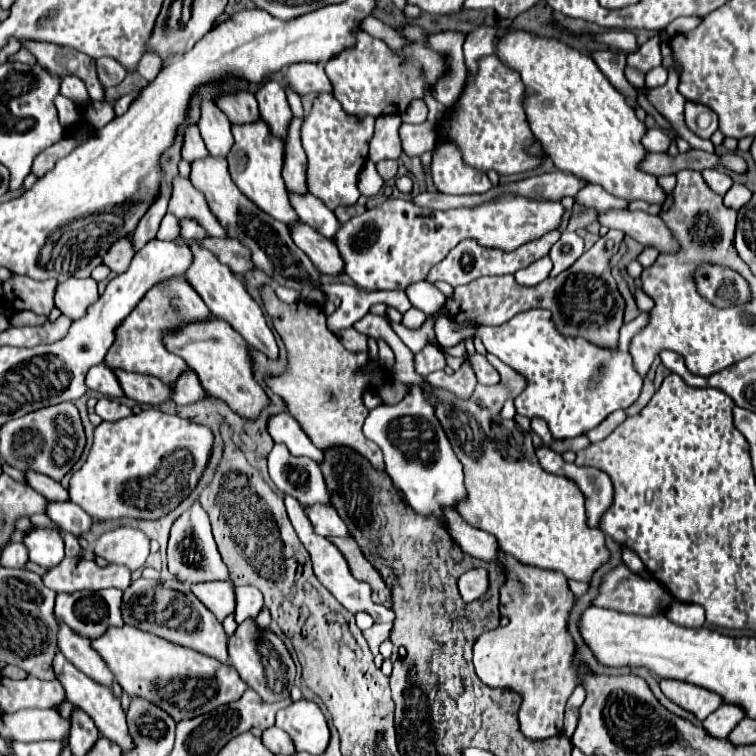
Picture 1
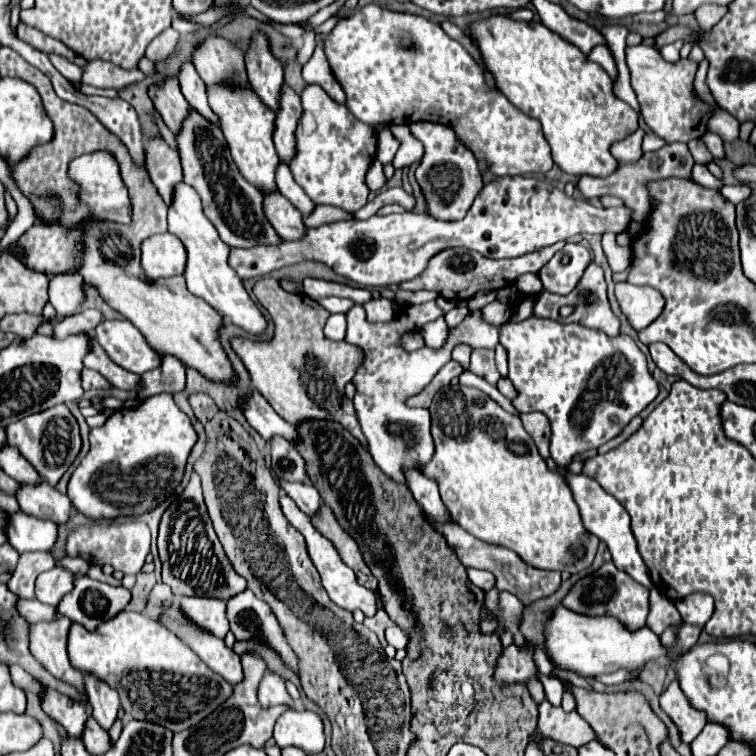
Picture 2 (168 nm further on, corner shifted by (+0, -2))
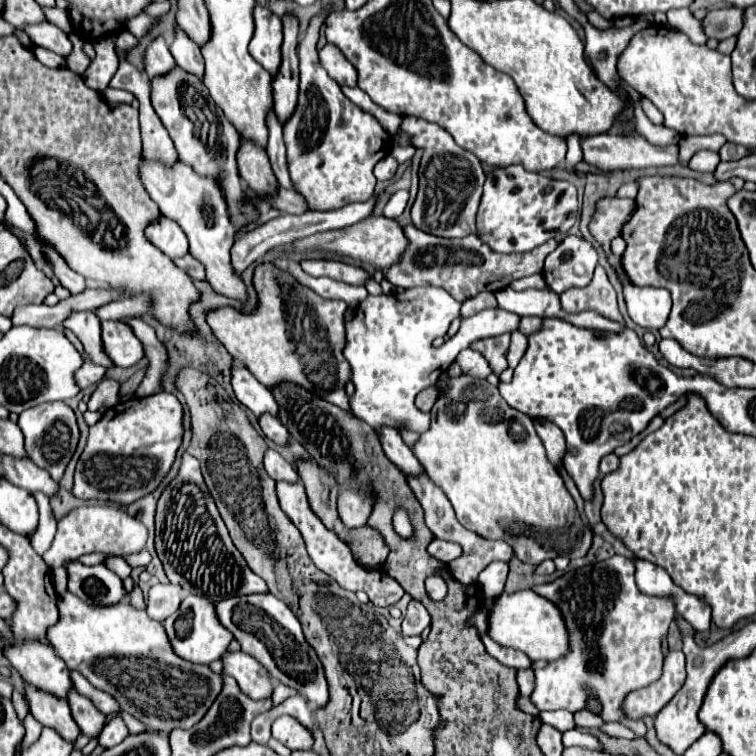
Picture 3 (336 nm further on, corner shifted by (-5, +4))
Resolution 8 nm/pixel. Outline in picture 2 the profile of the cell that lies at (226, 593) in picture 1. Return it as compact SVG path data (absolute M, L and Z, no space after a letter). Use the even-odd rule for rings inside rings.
M181 598L181 612L199 628L205 628L217 638L225 638L229 632L229 622L225 616L225 602L217 598Z

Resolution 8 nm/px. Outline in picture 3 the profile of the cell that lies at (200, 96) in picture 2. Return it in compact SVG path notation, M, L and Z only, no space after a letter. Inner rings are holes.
M176 30L174 42L170 44L170 52L182 70L186 70L202 80L204 60L202 60L200 48L194 46L194 42L190 42L190 38L186 38L186 34L182 34L182 30Z

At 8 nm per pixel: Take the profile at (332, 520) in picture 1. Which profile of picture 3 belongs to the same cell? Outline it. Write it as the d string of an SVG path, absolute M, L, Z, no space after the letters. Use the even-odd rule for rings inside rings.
M268 450L266 452L266 458L264 458L264 466L266 466L266 472L270 474L270 478L274 478L276 482L278 480L284 480L284 482L290 482L290 484L298 484L300 480L300 474L296 470L294 464L286 462L278 452L274 450Z

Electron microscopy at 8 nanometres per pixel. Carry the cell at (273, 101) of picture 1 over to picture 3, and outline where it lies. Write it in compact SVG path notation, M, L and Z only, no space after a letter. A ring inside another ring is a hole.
M256 6L254 24L256 30L250 42L250 54L270 76L276 76L282 60L282 20L268 8Z

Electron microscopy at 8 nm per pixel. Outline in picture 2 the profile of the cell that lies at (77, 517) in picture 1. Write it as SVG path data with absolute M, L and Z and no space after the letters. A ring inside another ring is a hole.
M47 482L39 484L19 484L17 488L19 508L41 520L51 520L55 524L65 524L71 514L71 502L67 494L57 492Z

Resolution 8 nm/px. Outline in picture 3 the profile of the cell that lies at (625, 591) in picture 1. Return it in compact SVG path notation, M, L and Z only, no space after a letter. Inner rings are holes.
M612 556L604 562L596 562L578 570L568 570L564 576L556 578L550 584L534 588L544 598L550 598L566 618L566 626L570 630L570 642L574 642L574 650L558 662L550 662L546 668L536 670L536 688L532 692L532 704L538 710L558 710L566 708L570 712L586 708L588 692L600 698L602 702L602 718L606 722L618 722L628 726L638 738L646 736L646 726L640 720L630 720L624 710L624 698L638 690L654 684L662 676L662 640L668 632L670 622L676 616L676 602L670 596L648 596L640 592L634 580L634 562L624 556Z

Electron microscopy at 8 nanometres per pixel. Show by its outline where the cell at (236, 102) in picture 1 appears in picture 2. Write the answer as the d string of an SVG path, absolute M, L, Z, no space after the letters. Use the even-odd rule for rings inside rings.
M207 36L203 38L195 52L193 64L197 74L205 84L219 84L219 82L245 82L245 62L243 52L231 42L221 36Z

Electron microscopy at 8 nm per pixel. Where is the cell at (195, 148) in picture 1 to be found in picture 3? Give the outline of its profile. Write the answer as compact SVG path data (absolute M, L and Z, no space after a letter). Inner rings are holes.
M156 38L148 46L144 62L146 62L146 74L150 80L156 76L166 76L168 72L172 72L176 68L176 62L174 62L164 38Z

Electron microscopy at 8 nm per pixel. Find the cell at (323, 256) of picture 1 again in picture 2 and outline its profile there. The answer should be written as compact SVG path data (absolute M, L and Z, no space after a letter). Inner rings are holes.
M269 192L269 196L263 194L265 204L265 216L273 224L275 232L285 240L299 240L305 234L305 226L301 220L301 212L289 204L279 192Z

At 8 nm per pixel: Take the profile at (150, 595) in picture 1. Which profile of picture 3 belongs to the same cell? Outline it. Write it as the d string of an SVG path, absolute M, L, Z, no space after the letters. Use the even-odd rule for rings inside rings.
M228 650L222 654L220 660L222 660L222 674L236 678L244 694L248 694L254 700L272 696L268 672L258 660L250 658L244 652L228 652Z

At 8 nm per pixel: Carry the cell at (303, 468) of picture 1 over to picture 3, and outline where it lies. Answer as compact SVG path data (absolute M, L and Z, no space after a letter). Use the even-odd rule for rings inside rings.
M266 414L266 418L260 418L260 428L266 434L266 438L274 440L280 446L290 444L290 432L286 430L286 426L282 426L282 422L278 418L270 418L270 414Z

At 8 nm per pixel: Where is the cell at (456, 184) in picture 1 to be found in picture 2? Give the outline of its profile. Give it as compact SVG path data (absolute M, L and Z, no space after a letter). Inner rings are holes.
M413 122L409 124L409 130L425 146L425 154L415 170L415 178L427 200L429 216L435 220L461 220L483 186L475 156L467 148L461 148L455 140L455 132L443 124Z

